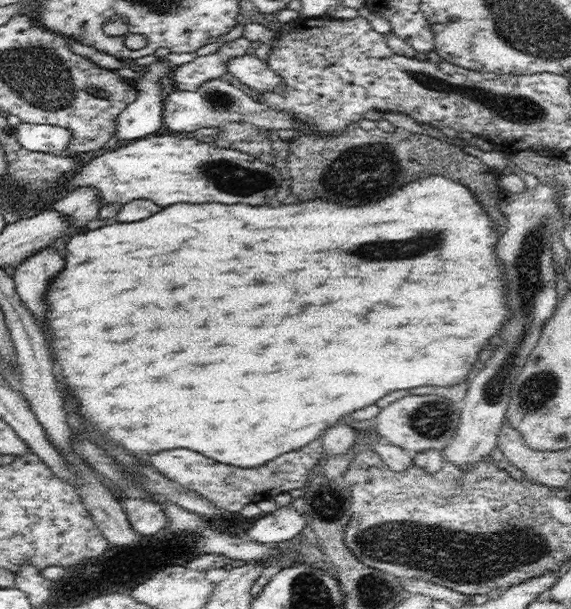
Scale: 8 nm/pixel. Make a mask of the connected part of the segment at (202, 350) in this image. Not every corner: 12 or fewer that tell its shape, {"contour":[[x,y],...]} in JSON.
{"contour":[[433,174],[64,244],[62,382],[254,468],[508,320]]}

